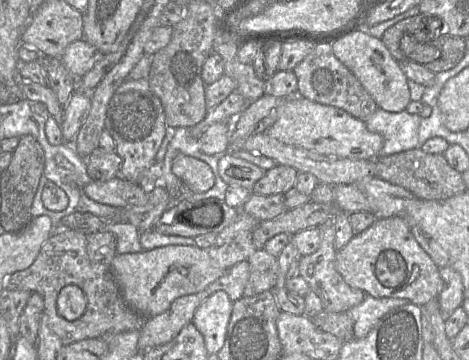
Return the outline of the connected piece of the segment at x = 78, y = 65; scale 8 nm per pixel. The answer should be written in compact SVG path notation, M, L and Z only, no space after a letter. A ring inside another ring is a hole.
M80 39L67 47L61 56L61 60L70 73L76 79L80 79L90 71L104 55L105 54L97 48L85 40Z

